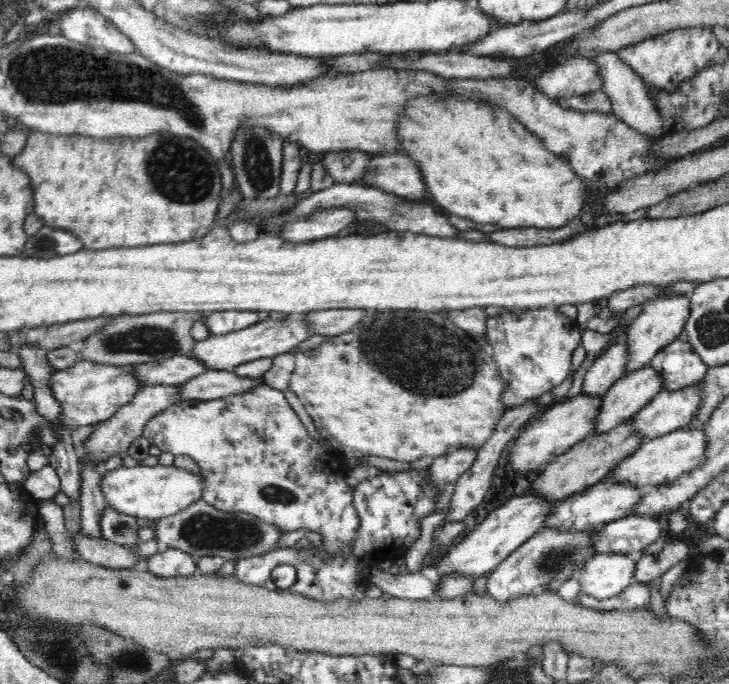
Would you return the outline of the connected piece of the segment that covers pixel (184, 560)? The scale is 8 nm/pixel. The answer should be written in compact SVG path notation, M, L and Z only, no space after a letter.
M178 549L159 552L146 560L142 567L160 578L187 577L198 573L196 559Z

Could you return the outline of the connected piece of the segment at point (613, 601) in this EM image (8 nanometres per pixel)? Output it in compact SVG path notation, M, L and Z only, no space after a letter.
M632 583L626 587L617 596L608 598L607 600L597 600L587 594L578 593L578 596L573 600L574 603L580 606L586 606L591 609L599 611L609 611L626 609L632 610L634 608L642 608L649 605L650 598L650 584L646 583Z

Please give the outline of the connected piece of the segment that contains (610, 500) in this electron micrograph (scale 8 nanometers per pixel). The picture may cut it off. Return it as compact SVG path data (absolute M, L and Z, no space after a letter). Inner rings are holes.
M608 476L592 486L586 486L584 490L578 491L572 496L562 499L550 513L543 524L543 528L555 526L558 530L584 530L588 526L604 526L625 517L633 512L636 505L642 500L640 486L631 482L619 482Z

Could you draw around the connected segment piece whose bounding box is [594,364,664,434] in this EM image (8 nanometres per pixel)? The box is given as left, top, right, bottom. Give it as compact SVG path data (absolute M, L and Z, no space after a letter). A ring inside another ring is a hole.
M652 364L632 370L604 395L594 434L612 430L614 426L631 420L662 390L664 379Z

